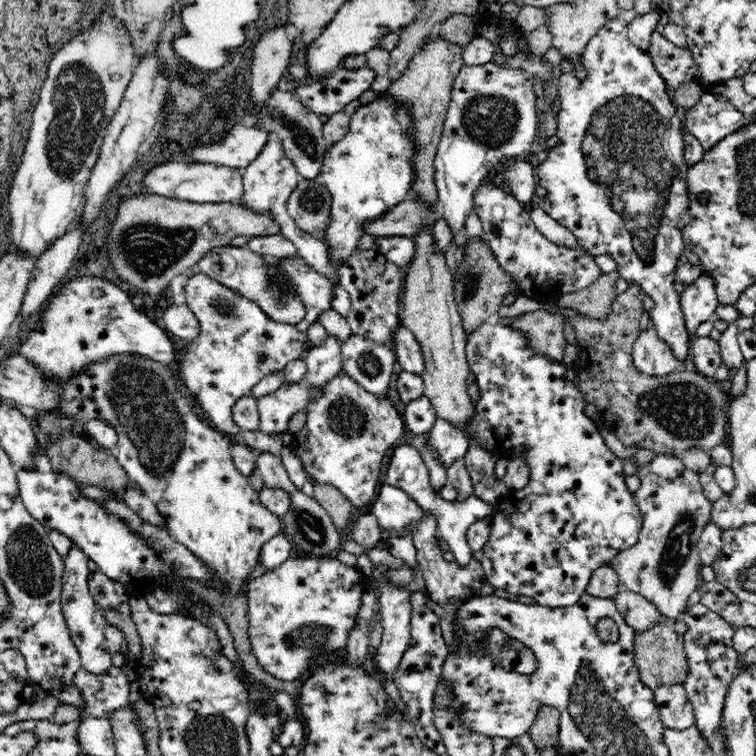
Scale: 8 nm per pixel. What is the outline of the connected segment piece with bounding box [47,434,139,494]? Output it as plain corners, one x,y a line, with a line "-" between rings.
66,434
52,447
48,448
47,456
50,459
52,470
70,476
78,484
98,486
120,494
128,486
139,489
137,483
130,480
124,467
117,461
115,452
98,449
87,437

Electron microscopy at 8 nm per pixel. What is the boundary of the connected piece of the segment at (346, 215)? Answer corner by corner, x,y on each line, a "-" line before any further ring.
378,94
377,98
353,112
349,121
346,136
336,144
330,145
322,158
319,179
331,194
331,221
325,233
325,242
328,247
328,260
332,264
343,258
346,260
352,250
357,248
365,236
362,225
368,221
377,220
378,216
394,208
409,197
409,186
412,185
412,162
409,158
413,155
413,144
409,131
409,116
403,108
397,108
388,98
388,94

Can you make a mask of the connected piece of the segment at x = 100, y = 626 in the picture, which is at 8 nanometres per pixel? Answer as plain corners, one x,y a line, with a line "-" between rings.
73,545
68,555
63,558
65,574
61,588
61,607
68,625
72,644
80,655
81,666
90,674
106,674
112,668
112,655
105,645
105,628
108,625
104,609
92,599
88,589
89,557
81,548

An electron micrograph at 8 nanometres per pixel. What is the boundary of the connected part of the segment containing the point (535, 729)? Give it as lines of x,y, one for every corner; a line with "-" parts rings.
554,707
541,708
528,729
528,735
536,748
543,750
550,746
557,747
560,716
560,711

